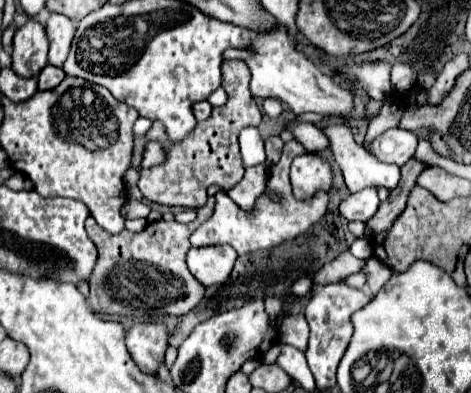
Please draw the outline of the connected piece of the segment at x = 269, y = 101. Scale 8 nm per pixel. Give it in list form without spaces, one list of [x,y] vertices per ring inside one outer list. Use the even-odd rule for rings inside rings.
[[[267,98],[263,102],[263,112],[270,118],[277,118],[283,111],[283,105],[274,98]]]

